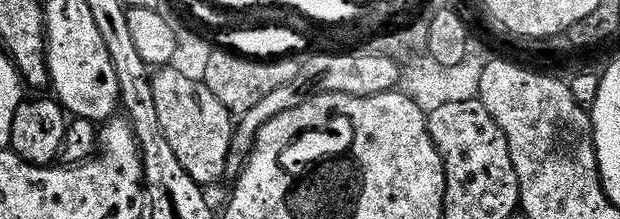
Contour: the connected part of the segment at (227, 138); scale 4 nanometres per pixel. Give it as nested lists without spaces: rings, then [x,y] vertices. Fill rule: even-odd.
[[[173,66],[162,67],[156,72],[158,73],[155,78],[152,77],[151,85],[155,115],[160,122],[162,135],[167,138],[172,152],[179,158],[177,162],[180,168],[186,171],[199,187],[207,188],[207,186],[217,183],[227,172],[227,164],[233,146],[234,115],[231,109],[224,106],[209,90],[207,85],[198,86]]]

